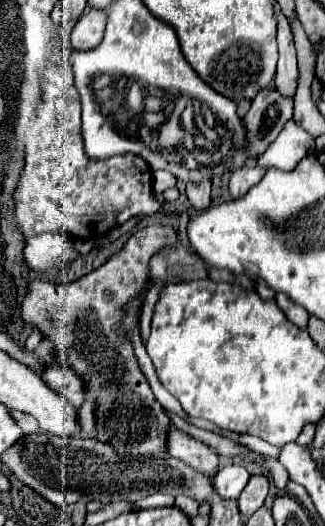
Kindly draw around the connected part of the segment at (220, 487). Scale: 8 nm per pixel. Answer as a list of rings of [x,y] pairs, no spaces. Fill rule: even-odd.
[[[231,464],[221,468],[215,474],[213,480],[213,490],[223,498],[223,500],[237,500],[243,488],[249,482],[249,474],[241,464]]]

